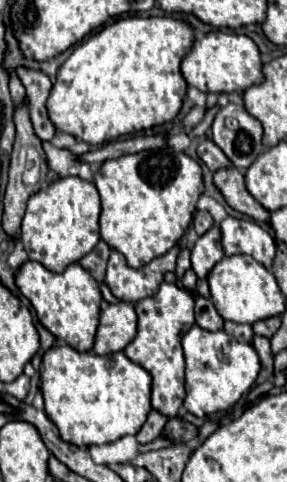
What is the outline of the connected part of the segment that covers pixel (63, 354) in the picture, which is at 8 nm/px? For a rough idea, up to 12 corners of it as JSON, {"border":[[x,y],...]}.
{"border":[[62,344],[40,390],[76,446],[136,434],[150,374],[124,352]]}

